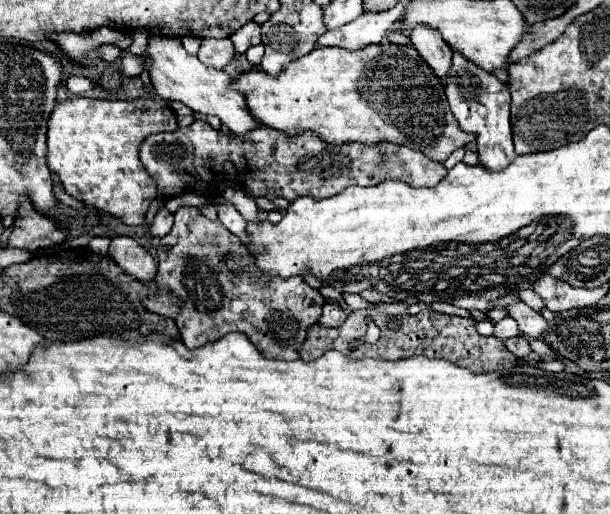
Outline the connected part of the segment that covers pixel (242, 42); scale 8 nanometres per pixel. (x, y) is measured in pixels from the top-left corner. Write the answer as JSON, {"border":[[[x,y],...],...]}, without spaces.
{"border":[[[247,22],[243,28],[239,28],[235,34],[231,34],[231,42],[235,44],[235,50],[239,54],[245,54],[245,50],[253,44],[261,44],[261,26],[257,22]]]}

